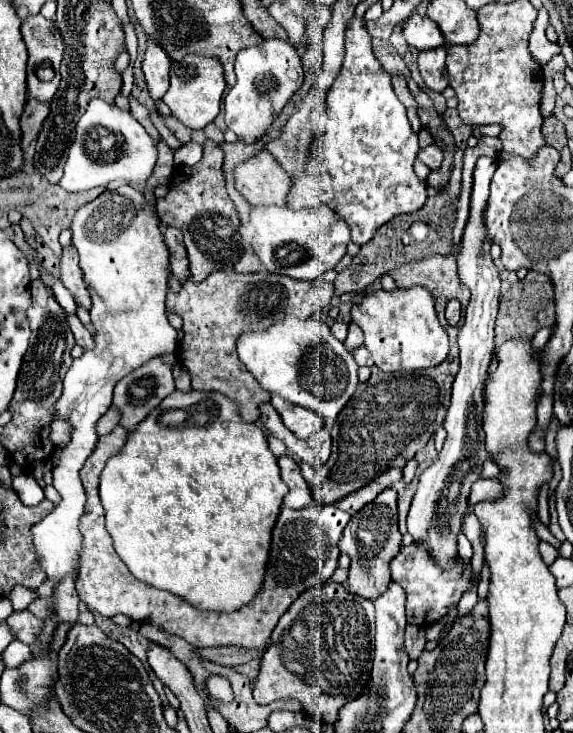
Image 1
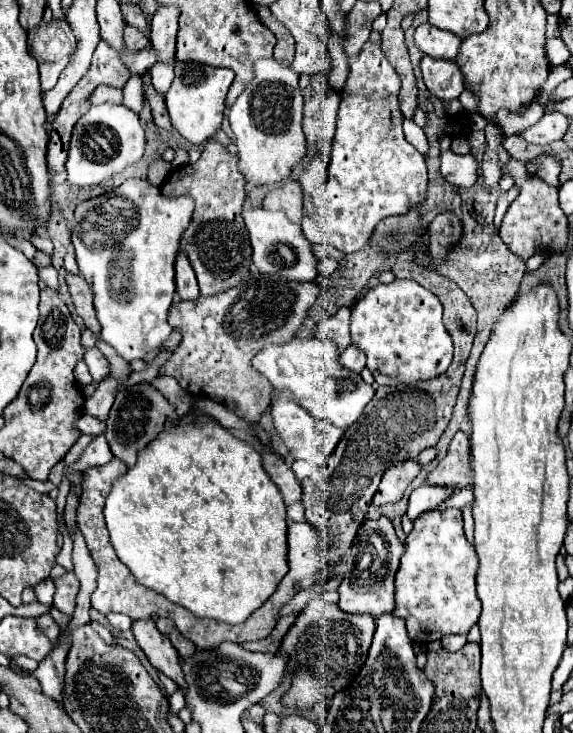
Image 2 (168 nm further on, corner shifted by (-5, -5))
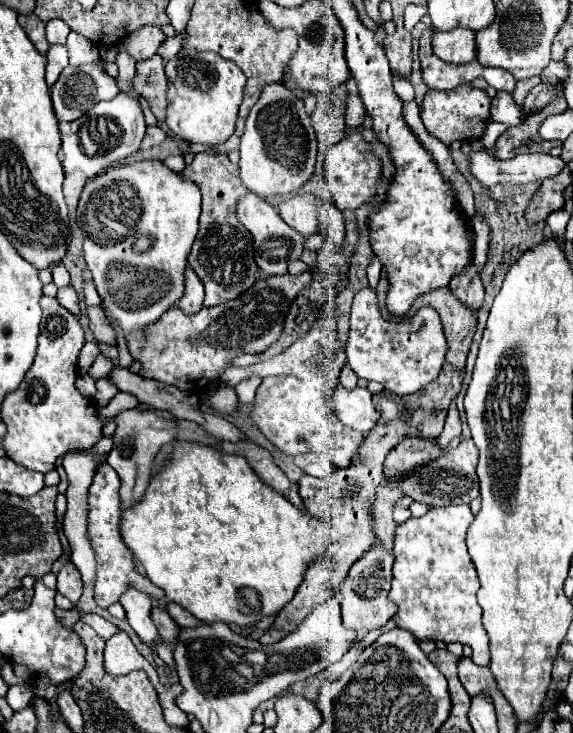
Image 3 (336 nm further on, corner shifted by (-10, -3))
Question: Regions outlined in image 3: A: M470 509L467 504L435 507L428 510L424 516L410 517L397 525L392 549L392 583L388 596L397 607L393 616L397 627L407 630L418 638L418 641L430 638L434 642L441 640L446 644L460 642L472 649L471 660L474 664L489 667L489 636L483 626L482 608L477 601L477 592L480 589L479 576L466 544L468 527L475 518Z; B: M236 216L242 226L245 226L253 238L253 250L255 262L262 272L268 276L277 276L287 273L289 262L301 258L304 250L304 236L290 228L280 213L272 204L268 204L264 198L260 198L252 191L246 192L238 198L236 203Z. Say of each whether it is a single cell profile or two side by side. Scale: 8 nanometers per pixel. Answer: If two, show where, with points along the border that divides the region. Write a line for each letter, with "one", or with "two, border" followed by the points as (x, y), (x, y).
A: one
B: one

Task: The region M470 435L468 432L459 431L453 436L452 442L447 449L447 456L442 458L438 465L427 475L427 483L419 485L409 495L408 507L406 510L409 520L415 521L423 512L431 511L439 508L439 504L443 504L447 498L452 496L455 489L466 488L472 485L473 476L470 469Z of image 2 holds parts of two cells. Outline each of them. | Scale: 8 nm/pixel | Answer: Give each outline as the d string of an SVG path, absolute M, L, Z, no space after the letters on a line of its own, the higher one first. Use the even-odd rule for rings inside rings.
M457 432L449 444L447 456L442 458L427 475L427 483L456 489L472 485L470 451L470 435L468 432Z
M429 483L419 485L409 495L408 507L406 510L409 520L415 521L423 512L439 508L447 498L452 496L456 488L446 488L445 486L435 486Z

